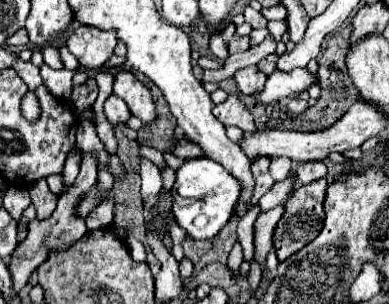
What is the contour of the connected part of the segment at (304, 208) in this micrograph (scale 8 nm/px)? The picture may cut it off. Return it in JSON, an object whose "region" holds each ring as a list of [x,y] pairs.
{"region":[[[315,180],[307,186],[299,186],[297,190],[293,190],[293,194],[289,196],[289,200],[285,202],[285,214],[281,216],[277,228],[275,228],[275,236],[273,236],[273,244],[277,248],[277,256],[279,260],[287,260],[291,254],[299,252],[307,242],[315,240],[317,234],[323,228],[323,200],[325,200],[325,190],[327,190],[327,180]]]}

